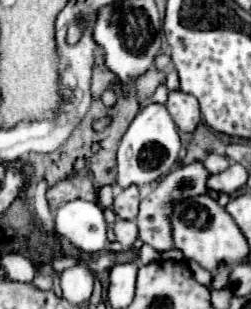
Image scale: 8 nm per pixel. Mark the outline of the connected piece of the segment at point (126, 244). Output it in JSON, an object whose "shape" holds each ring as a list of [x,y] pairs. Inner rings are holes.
{"shape":[[[116,219],[112,225],[114,233],[116,233],[116,241],[122,245],[124,251],[132,249],[136,237],[138,237],[138,227],[134,221],[124,221],[124,219]]]}

